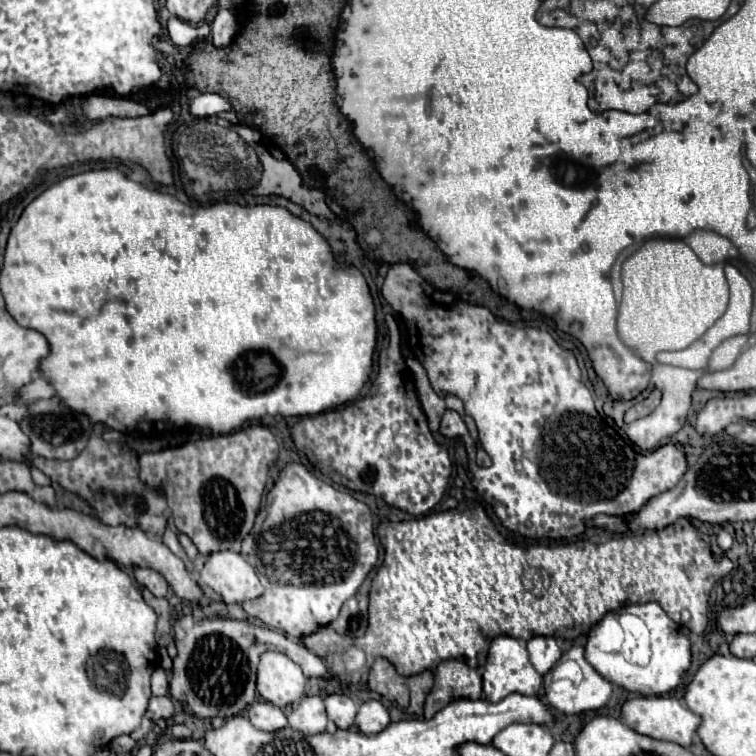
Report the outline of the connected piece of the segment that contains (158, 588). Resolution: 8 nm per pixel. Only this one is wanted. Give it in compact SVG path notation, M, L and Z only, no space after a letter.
M135 568L135 580L137 580L141 586L149 588L157 598L163 598L163 596L167 594L167 590L169 590L167 580L165 580L159 572L149 570L149 568Z

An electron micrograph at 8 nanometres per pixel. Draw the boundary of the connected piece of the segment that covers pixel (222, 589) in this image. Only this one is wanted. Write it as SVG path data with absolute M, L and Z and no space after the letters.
M233 550L213 552L207 558L199 576L199 586L225 604L241 604L263 594L263 586L251 564Z

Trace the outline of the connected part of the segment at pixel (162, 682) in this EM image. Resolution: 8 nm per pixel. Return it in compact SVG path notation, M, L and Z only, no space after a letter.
M157 668L151 676L151 692L153 696L163 696L163 694L169 694L169 682L167 682L167 676L161 668Z

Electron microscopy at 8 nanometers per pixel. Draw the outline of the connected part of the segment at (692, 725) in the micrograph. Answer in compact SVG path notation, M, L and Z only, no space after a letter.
M651 696L651 698L633 698L623 704L623 720L627 726L633 730L639 730L639 734L647 734L651 738L663 738L667 742L679 742L679 746L689 748L693 744L693 736L701 724L701 718L687 710L683 702L677 698L667 698L667 696Z

